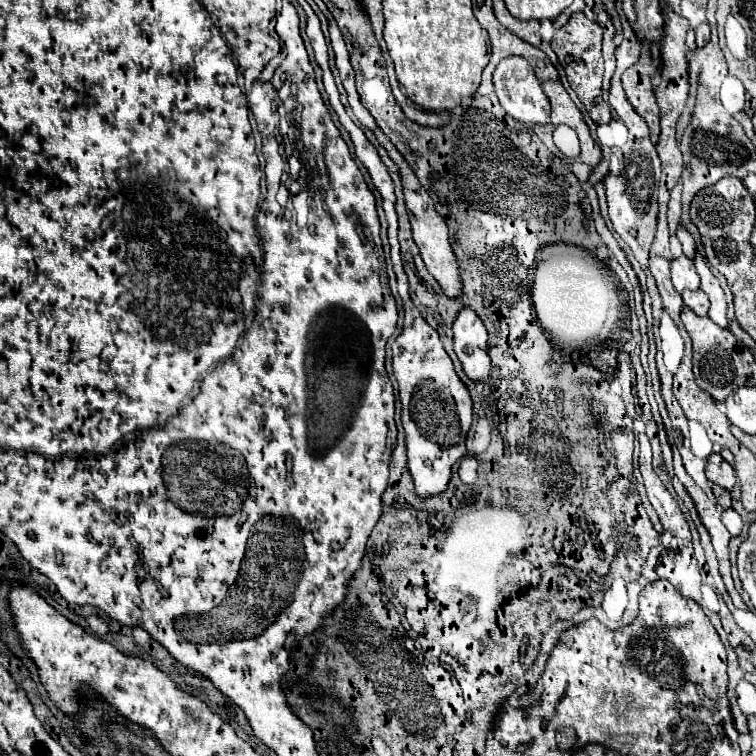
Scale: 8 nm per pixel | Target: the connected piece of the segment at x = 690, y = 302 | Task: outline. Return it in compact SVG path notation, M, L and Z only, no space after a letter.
M685 290L681 292L683 296L683 304L689 306L693 312L697 312L699 316L707 316L707 310L709 310L709 298L705 296L703 290Z

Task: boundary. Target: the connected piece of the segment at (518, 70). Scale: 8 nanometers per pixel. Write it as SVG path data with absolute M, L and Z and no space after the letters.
M511 56L499 62L499 66L493 72L493 84L495 84L495 94L501 102L501 106L513 116L515 120L521 120L523 124L547 124L549 122L549 100L545 100L545 94L541 92L541 84L529 68L527 60L521 60L519 56Z

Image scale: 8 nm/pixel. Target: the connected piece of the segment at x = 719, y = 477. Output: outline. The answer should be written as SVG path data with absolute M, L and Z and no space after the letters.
M711 454L711 456L707 458L705 474L707 474L707 478L709 478L713 484L717 484L717 486L721 486L721 488L725 488L725 490L731 490L731 488L735 486L735 470L731 468L731 464L727 464L727 462L723 460L721 454Z

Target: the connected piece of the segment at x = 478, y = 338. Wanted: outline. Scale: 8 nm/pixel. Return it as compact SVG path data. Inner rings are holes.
M463 306L453 324L455 354L463 366L463 372L473 382L485 382L491 376L491 358L487 354L487 332L481 318Z

